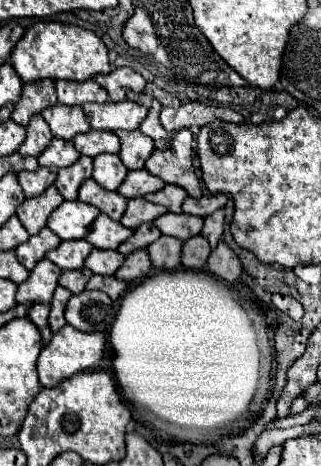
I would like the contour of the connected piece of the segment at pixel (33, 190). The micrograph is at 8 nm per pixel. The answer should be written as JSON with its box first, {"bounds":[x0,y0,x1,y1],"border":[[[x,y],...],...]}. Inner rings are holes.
{"bounds":[17,168,57,198],"border":[[[39,168],[37,172],[21,172],[17,174],[19,184],[27,198],[43,194],[57,178],[57,168]]]}

